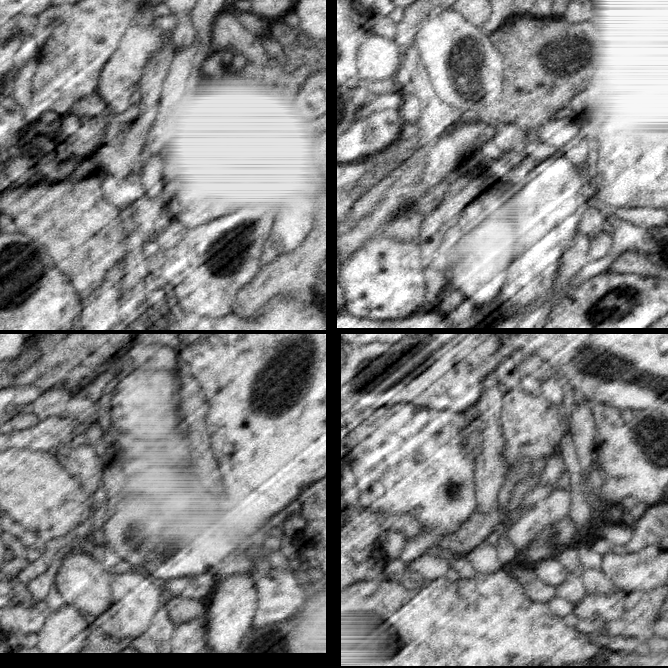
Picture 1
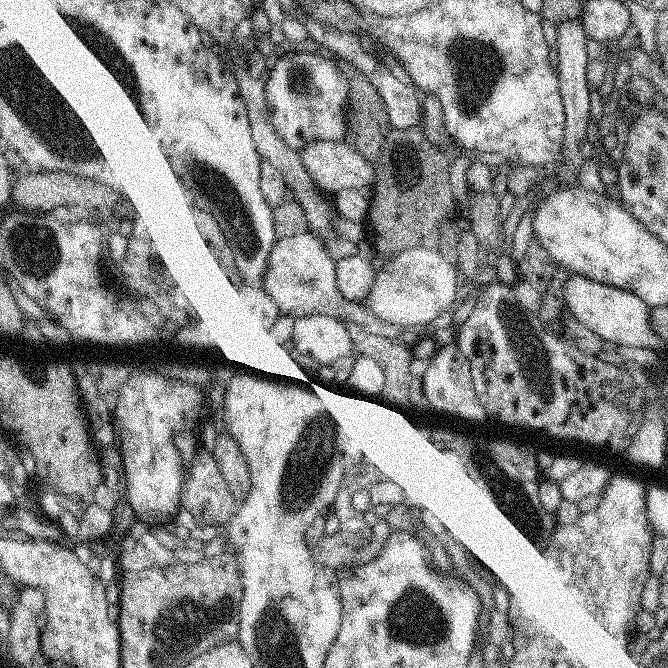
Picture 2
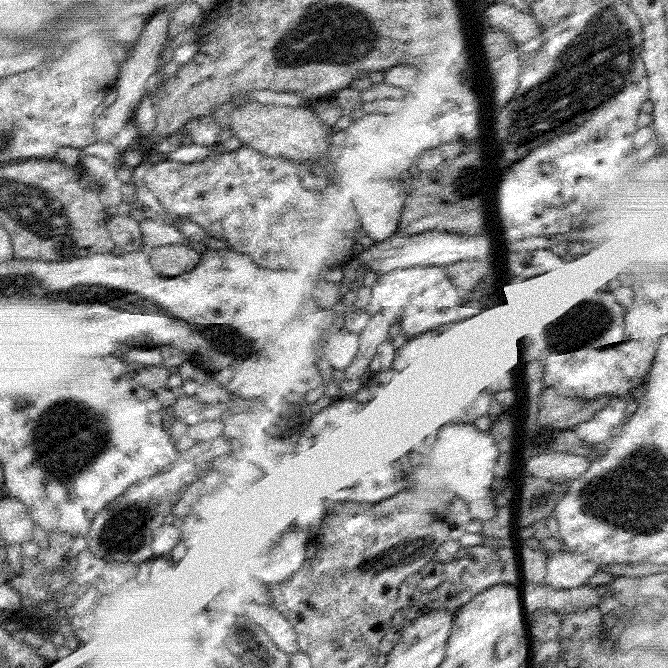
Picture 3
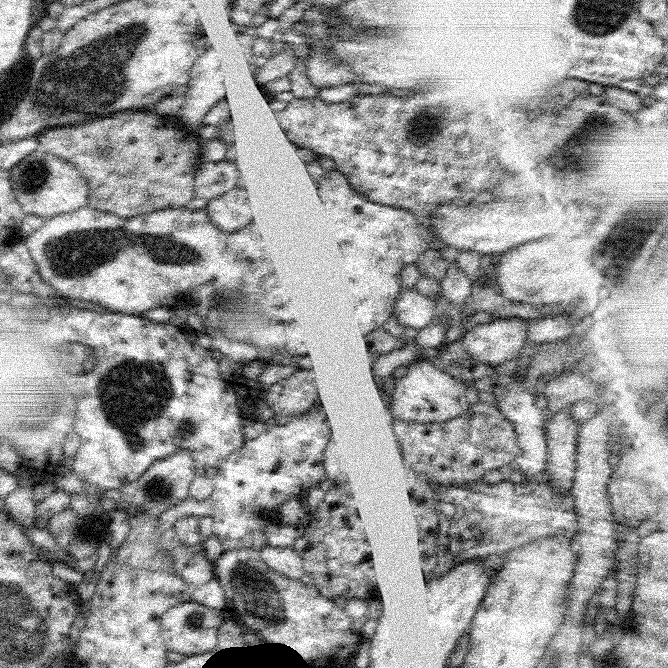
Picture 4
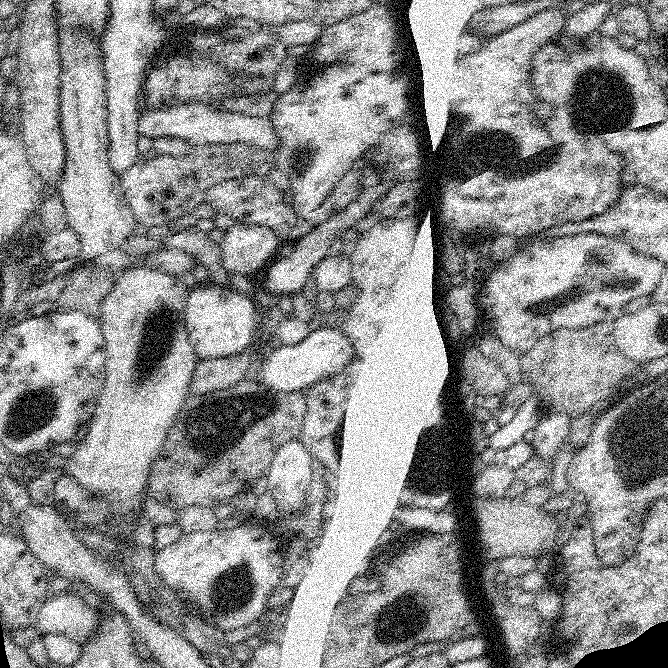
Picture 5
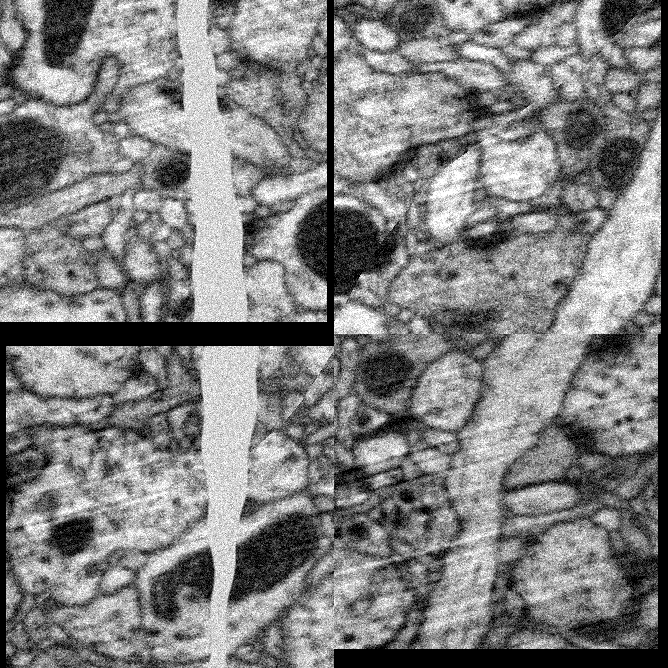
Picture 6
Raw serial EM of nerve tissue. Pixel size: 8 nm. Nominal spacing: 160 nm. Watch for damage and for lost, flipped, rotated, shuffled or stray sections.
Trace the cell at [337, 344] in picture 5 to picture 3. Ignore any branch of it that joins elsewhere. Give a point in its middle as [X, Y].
[565, 142]

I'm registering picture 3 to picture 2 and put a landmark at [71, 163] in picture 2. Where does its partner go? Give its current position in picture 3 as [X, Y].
[511, 108]

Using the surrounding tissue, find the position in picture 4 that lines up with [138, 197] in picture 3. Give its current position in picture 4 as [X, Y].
[228, 146]

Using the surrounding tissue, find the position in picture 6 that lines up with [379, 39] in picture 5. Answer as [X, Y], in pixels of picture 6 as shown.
[173, 621]

